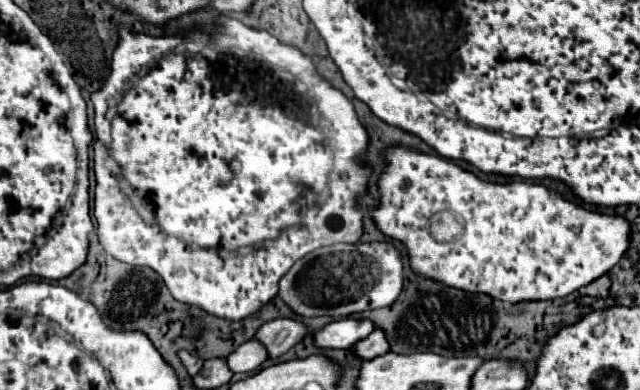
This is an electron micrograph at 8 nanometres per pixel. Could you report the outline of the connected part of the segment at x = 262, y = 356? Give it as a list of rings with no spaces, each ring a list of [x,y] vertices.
[[[253,338],[241,344],[235,352],[231,352],[231,356],[227,356],[227,362],[233,372],[251,372],[259,368],[267,358],[267,348],[263,348],[263,344],[259,344],[259,340]]]

